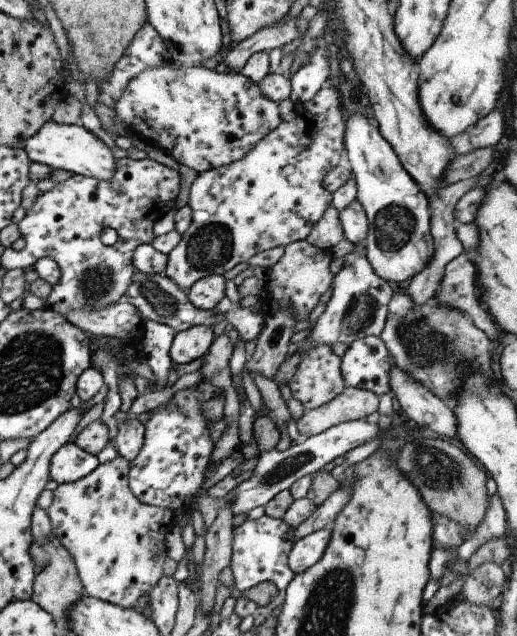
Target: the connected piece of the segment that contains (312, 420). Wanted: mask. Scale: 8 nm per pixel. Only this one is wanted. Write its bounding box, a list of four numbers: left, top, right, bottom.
[295,383,378,438]

